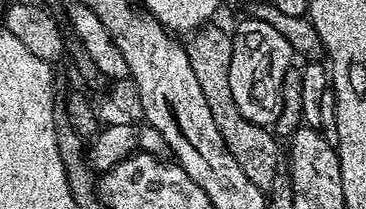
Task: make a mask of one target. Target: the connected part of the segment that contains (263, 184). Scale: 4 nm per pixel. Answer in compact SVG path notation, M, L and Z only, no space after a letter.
M214 24L206 25L192 35L193 46L188 47L191 68L199 80L199 88L203 88L203 96L207 96L207 104L211 107L211 116L219 128L219 136L223 136L223 144L235 156L235 164L243 168L247 180L255 184L260 190L269 192L277 185L279 175L283 170L283 146L280 146L272 129L251 124L239 108L235 108L235 100L231 96L231 52L233 40L230 31L220 30Z

